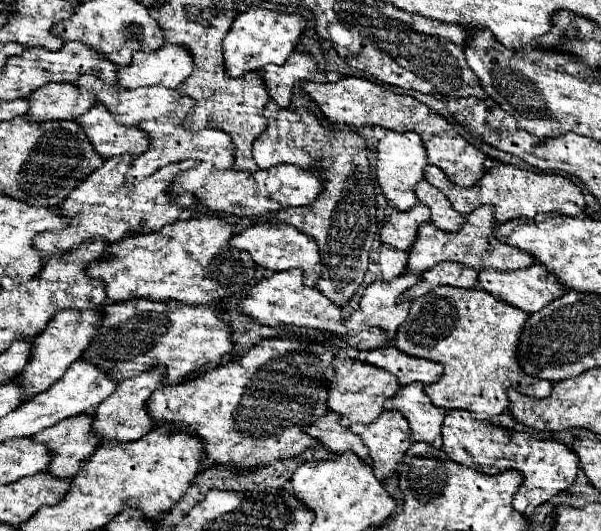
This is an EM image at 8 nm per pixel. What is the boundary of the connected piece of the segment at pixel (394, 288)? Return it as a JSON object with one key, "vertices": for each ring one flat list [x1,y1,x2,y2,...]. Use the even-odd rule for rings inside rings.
{"vertices":[[404,273,390,283,376,281,364,287,360,307,346,319,346,327,354,333,362,331,364,327,378,327,386,331,386,337,392,339,396,329,408,317,410,301,400,301,402,293,410,289,418,281,418,275]]}

